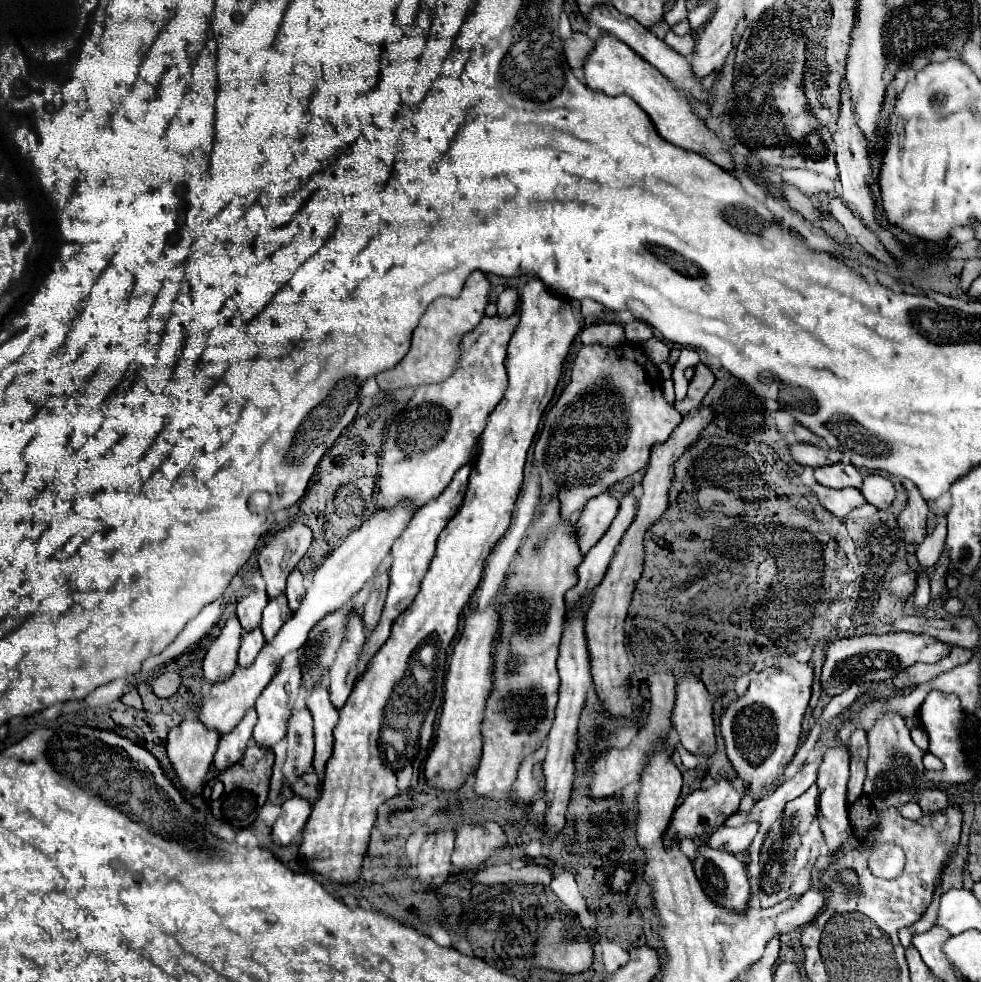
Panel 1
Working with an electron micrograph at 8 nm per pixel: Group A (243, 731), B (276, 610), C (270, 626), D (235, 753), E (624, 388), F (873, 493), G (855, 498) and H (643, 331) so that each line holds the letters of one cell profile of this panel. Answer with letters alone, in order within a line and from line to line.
A D
B C
E
F
G
H

